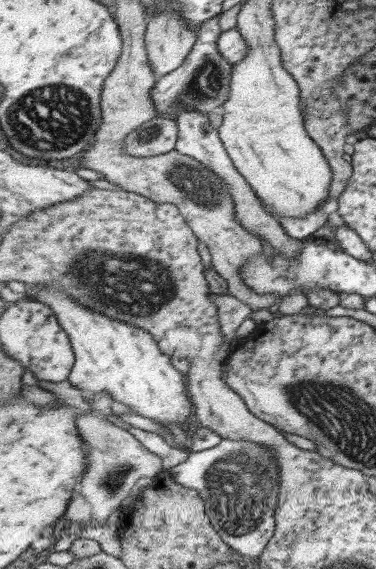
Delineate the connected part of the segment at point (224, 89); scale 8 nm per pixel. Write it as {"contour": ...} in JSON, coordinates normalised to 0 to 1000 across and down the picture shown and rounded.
{"contour":[[[569,30],[532,46],[524,77],[513,81],[492,112],[415,144],[402,170],[426,204],[471,213],[492,193],[524,193],[553,200],[609,176],[620,162],[614,151],[622,112],[612,112],[580,84],[580,72],[593,58],[582,30]]]}

